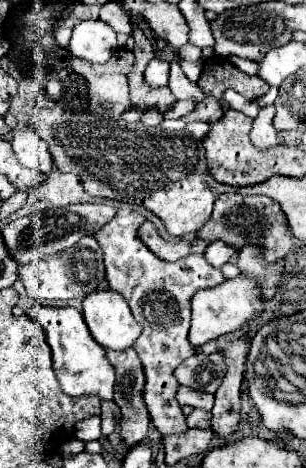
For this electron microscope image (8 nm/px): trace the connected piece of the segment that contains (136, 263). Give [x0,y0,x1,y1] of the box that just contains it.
[95,210,225,436]

